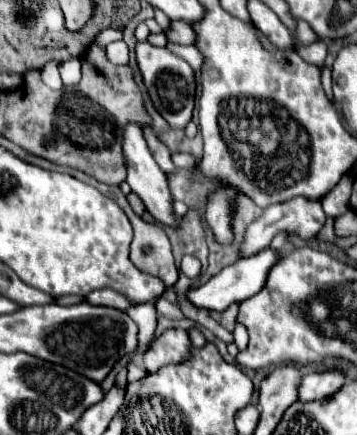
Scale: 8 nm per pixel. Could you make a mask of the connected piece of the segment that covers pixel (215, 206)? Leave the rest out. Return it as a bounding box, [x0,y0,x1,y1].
[206,185,238,243]

